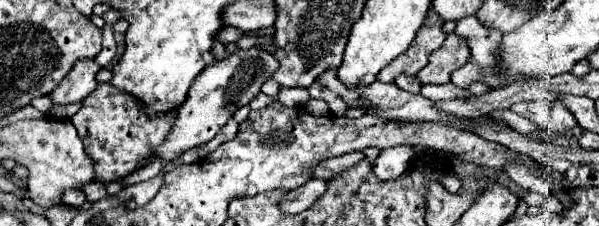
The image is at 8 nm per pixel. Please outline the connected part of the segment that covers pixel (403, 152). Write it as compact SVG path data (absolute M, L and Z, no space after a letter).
M395 146L389 150L381 150L377 160L373 162L373 172L379 180L393 180L407 170L413 156L415 152L411 146Z

